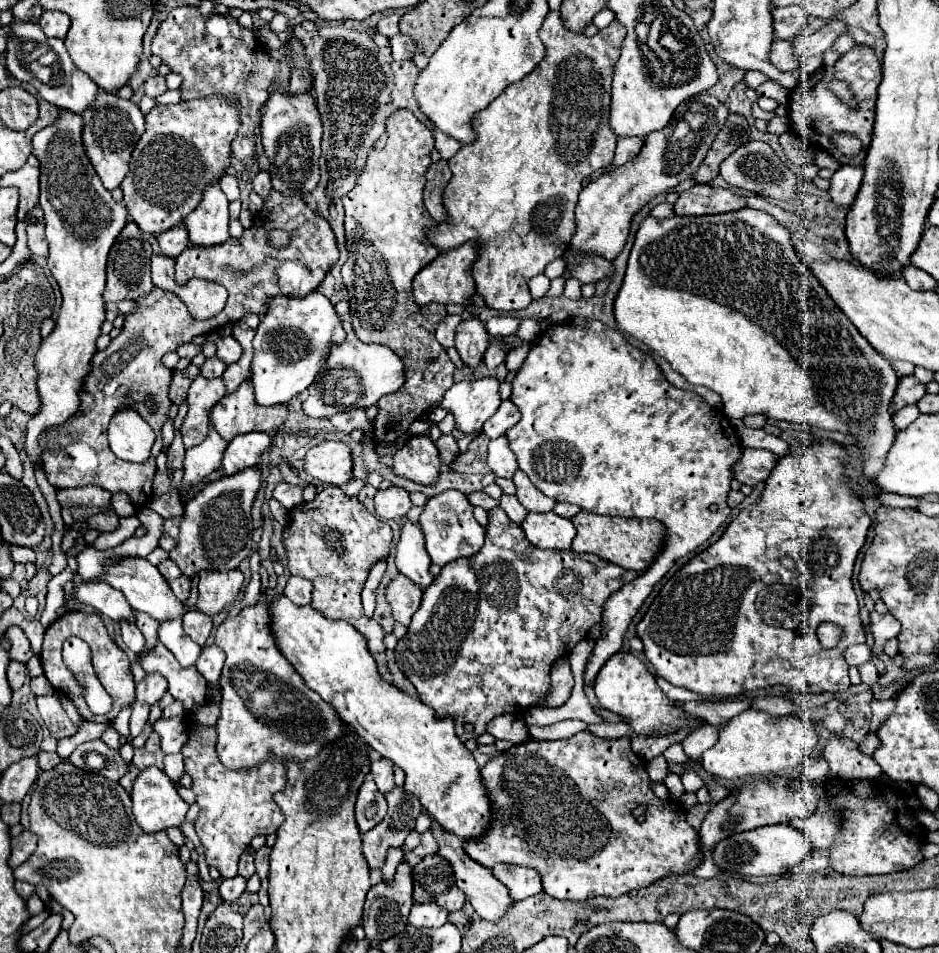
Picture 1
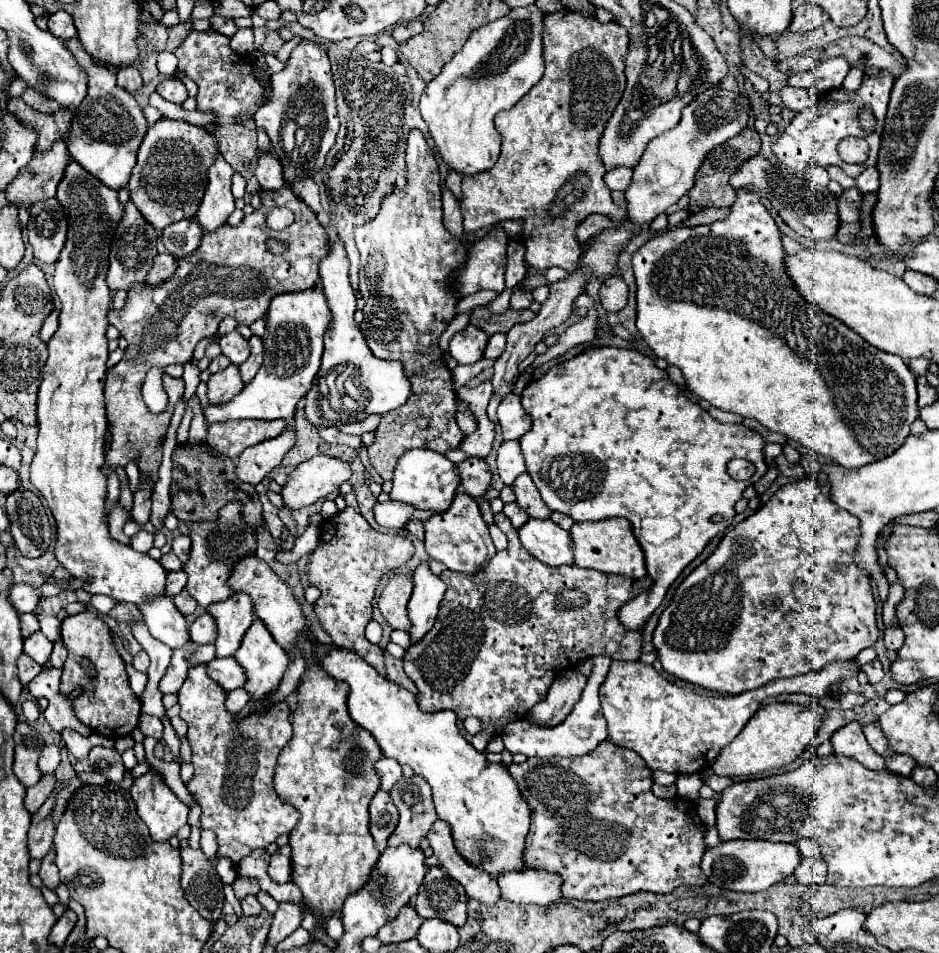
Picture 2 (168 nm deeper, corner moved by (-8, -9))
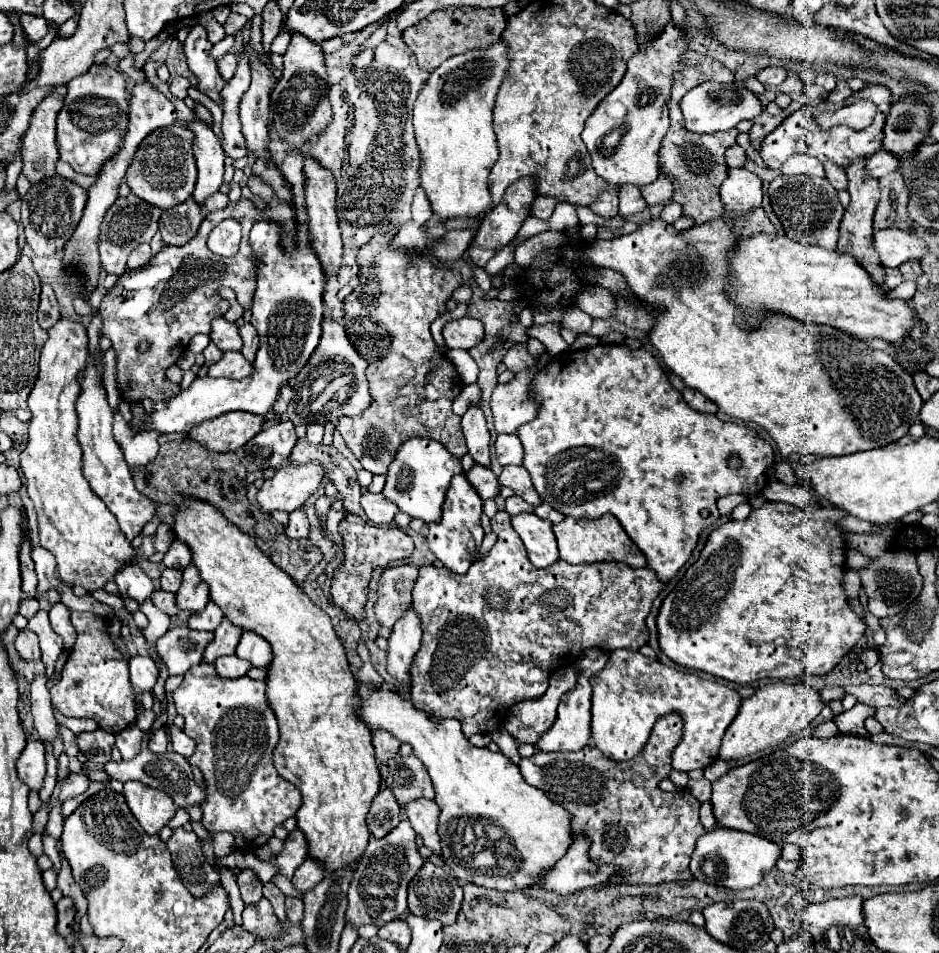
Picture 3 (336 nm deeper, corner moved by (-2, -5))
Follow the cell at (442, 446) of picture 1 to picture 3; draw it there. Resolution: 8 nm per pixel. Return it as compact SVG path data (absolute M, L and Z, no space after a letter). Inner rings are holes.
M473 465L473 469L469 473L465 473L465 475L473 483L473 487L481 495L481 499L495 499L499 495L501 483L497 481L497 477L493 475L493 471L489 467Z

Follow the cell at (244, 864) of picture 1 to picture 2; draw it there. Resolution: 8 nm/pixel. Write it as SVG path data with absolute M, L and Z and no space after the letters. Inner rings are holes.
M239 879L233 883L233 891L235 891L237 899L241 899L245 895L257 895L259 883L257 883L257 879Z

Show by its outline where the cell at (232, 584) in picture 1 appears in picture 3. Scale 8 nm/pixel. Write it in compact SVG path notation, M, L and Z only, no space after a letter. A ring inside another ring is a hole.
M223 619L221 625L215 629L215 641L211 641L211 645L207 645L203 659L207 663L215 663L215 659L219 659L219 657L233 655L237 643L241 639L241 633L243 633L243 629L231 625L231 621Z

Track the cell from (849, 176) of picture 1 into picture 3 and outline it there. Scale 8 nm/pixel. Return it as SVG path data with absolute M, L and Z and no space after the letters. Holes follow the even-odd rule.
M879 149L879 153L871 155L869 161L867 161L867 173L871 177L877 177L877 179L891 173L891 171L895 171L897 167L899 167L899 159L893 153L885 151L885 149Z

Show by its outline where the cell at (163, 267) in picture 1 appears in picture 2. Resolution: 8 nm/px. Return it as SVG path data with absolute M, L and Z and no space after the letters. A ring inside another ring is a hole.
M169 253L165 255L157 255L155 261L153 261L153 269L149 271L149 277L147 277L147 283L149 285L161 285L165 281L169 281L177 271L177 259Z

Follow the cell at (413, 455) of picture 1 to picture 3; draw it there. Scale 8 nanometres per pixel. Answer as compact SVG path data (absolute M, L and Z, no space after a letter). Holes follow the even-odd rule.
M411 439L403 443L403 449L395 455L391 469L387 473L387 483L383 495L391 499L409 517L421 519L425 523L441 521L441 505L449 489L449 481L455 473L461 473L461 461L455 459L447 449L435 439Z

